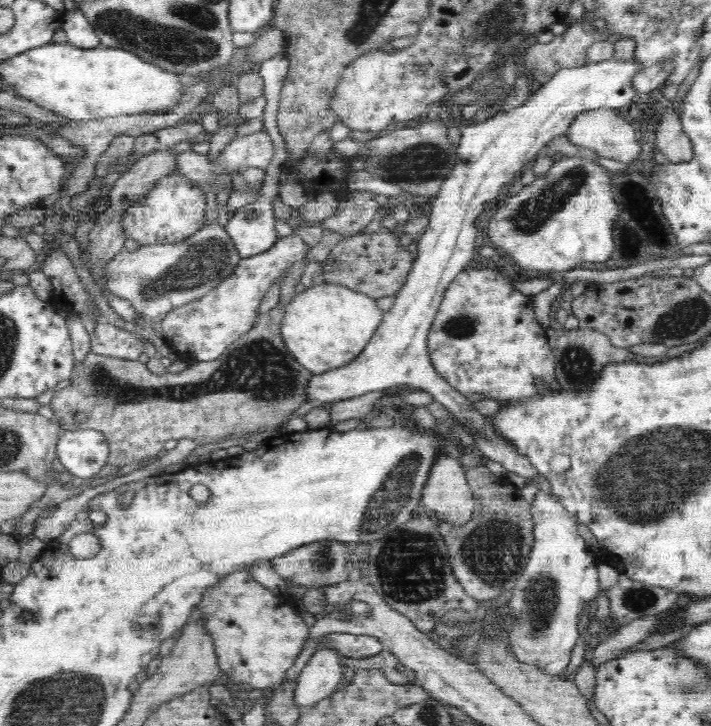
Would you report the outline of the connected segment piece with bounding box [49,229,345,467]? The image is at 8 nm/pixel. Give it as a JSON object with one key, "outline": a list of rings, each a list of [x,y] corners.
{"outline":[[[323,229],[322,238],[316,246],[313,246],[309,250],[309,254],[306,259],[303,259],[300,264],[294,262],[289,270],[284,274],[284,277],[280,280],[280,298],[278,298],[278,304],[276,307],[270,309],[270,312],[262,314],[258,318],[256,326],[248,331],[245,335],[240,336],[236,342],[230,344],[230,346],[216,359],[206,362],[189,362],[188,367],[182,368],[182,372],[179,373],[166,373],[163,375],[156,375],[146,368],[146,364],[140,363],[138,360],[126,360],[119,358],[112,358],[109,356],[97,355],[90,353],[81,363],[75,363],[73,366],[73,375],[69,378],[71,384],[63,389],[58,389],[54,392],[54,396],[49,404],[52,408],[59,424],[59,428],[63,431],[72,431],[84,428],[91,428],[92,430],[99,430],[109,442],[109,455],[107,458],[108,466],[122,467],[125,464],[132,464],[135,461],[141,461],[146,459],[155,459],[160,450],[164,449],[164,443],[167,440],[180,440],[181,438],[190,438],[196,441],[198,445],[205,445],[208,443],[215,443],[225,440],[229,437],[240,436],[252,432],[266,432],[272,430],[281,430],[284,427],[285,422],[289,419],[290,414],[294,412],[299,406],[302,406],[304,402],[308,401],[308,386],[309,380],[313,378],[314,374],[307,368],[304,368],[302,364],[296,361],[288,352],[286,347],[275,348],[274,336],[278,340],[278,336],[281,334],[282,319],[284,318],[285,307],[291,302],[291,300],[297,295],[295,285],[300,282],[303,275],[304,267],[307,260],[316,260],[317,262],[324,262],[331,250],[345,238],[344,235],[338,234],[338,232],[332,232],[332,230]]]}

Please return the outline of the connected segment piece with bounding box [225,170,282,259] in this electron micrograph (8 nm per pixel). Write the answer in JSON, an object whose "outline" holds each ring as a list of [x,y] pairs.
{"outline":[[[272,170],[272,194],[264,192],[262,198],[238,208],[225,226],[242,259],[260,255],[277,243],[279,234],[274,229],[277,218],[272,211],[272,202],[279,196],[281,174]]]}

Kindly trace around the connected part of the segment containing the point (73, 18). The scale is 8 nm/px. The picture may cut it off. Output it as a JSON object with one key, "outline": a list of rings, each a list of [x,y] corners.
{"outline":[[[76,9],[73,12],[65,11],[64,22],[61,24],[68,38],[67,43],[82,49],[92,49],[98,47],[101,41],[96,35],[96,31],[88,22],[82,11]]]}

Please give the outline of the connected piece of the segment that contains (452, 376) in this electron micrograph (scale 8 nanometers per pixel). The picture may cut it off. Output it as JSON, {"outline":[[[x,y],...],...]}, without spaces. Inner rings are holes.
{"outline":[[[462,270],[446,288],[428,333],[429,357],[436,372],[454,390],[465,396],[482,394],[494,400],[522,400],[536,396],[534,380],[542,378],[546,384],[556,383],[555,356],[545,329],[534,316],[532,296],[522,296],[510,282],[494,270]]]}

